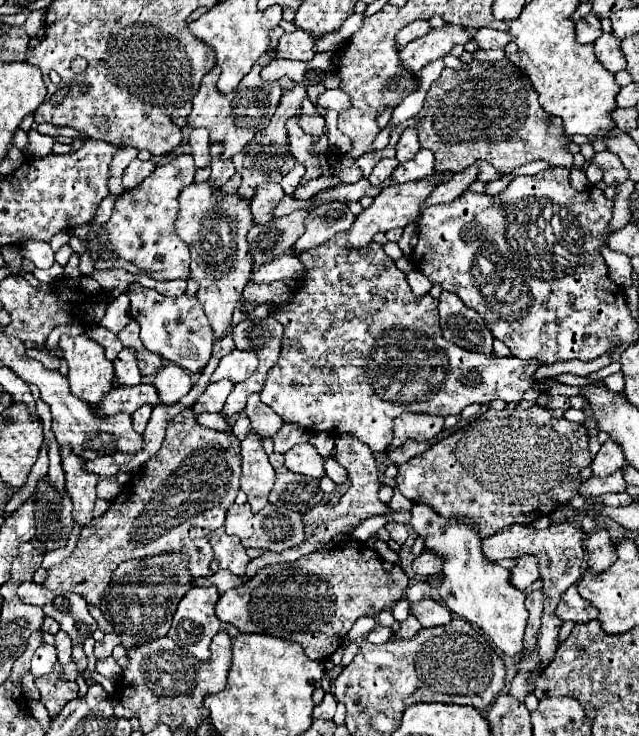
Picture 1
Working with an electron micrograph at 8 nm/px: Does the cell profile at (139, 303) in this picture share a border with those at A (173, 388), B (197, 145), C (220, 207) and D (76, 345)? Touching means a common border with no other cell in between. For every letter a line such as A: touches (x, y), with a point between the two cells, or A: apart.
A: touches (178, 366)
B: apart
C: touches (206, 316)
D: apart

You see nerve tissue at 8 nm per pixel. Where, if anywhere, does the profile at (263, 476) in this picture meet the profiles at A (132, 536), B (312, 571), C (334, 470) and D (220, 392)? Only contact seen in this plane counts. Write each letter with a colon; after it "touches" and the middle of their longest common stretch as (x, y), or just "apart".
A: touches (241, 464)
B: apart
C: apart
D: apart

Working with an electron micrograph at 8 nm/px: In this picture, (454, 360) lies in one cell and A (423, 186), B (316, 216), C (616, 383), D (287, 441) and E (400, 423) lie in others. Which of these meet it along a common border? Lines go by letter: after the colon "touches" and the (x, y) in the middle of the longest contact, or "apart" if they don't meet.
A: touches (353, 246)
B: touches (322, 243)
C: apart
D: touches (298, 425)
E: touches (408, 412)

